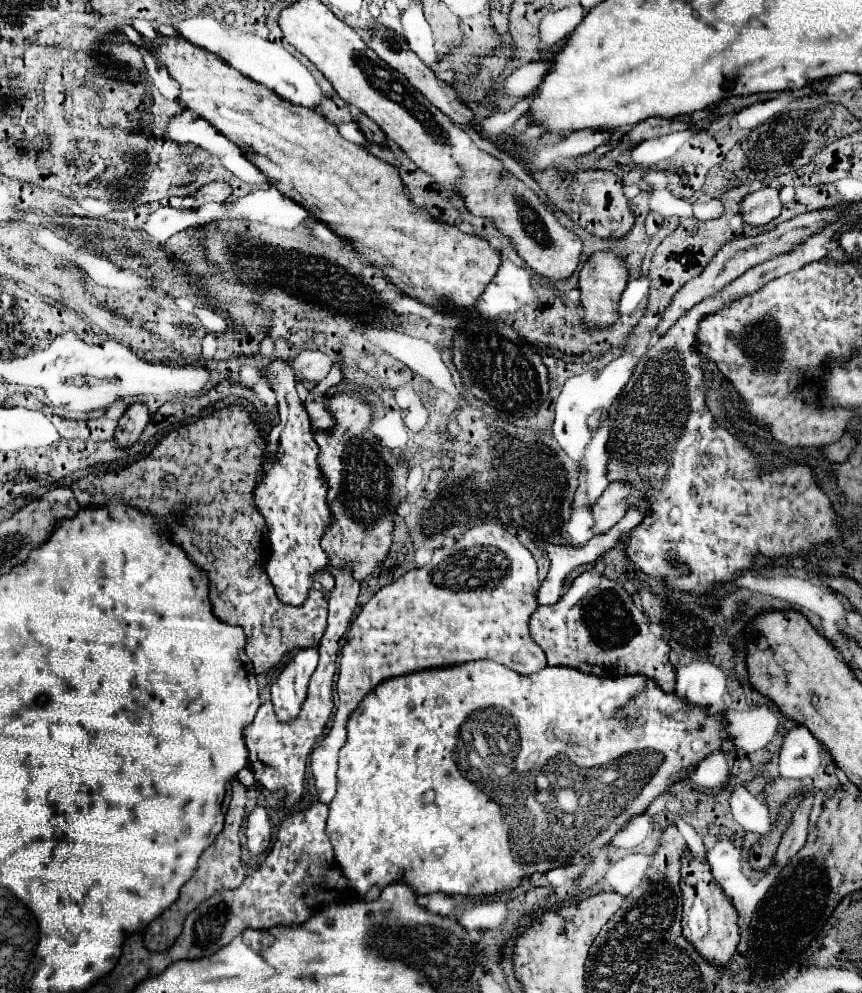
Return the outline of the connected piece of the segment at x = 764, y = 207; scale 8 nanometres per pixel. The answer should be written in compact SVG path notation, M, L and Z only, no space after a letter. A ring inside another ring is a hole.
M760 188L754 194L748 194L740 202L740 214L744 218L744 224L764 226L770 220L774 220L782 210L778 192L780 190L776 190L776 188Z

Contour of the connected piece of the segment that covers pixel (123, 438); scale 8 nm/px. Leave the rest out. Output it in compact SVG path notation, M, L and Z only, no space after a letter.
M132 404L118 422L118 428L114 432L114 442L120 448L130 448L134 442L140 440L140 434L148 422L150 422L148 408L144 404Z

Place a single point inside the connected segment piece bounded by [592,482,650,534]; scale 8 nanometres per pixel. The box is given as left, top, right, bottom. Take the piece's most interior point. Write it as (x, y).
(619, 496)

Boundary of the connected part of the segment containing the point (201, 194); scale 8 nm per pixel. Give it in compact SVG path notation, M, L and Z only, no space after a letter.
M210 182L202 188L196 190L194 194L194 206L192 208L200 208L208 202L224 202L230 196L230 186L226 182Z

